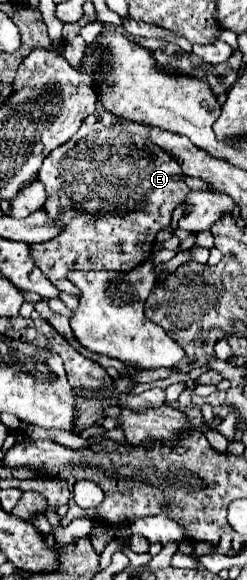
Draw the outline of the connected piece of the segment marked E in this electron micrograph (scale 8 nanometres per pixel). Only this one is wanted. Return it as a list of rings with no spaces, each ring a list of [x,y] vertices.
[[[96,108],[94,114],[82,120],[82,126],[68,142],[46,156],[38,172],[38,180],[46,188],[46,212],[50,212],[54,220],[62,220],[66,230],[46,244],[32,246],[32,258],[36,266],[58,290],[70,292],[74,296],[78,296],[78,292],[74,292],[72,284],[66,280],[66,274],[72,270],[128,272],[130,268],[136,268],[142,264],[142,260],[152,256],[156,234],[170,226],[174,208],[182,202],[186,192],[190,192],[182,178],[184,172],[178,168],[178,164],[174,164],[166,152],[154,148],[154,144],[146,140],[144,126],[120,120],[116,114]]]

